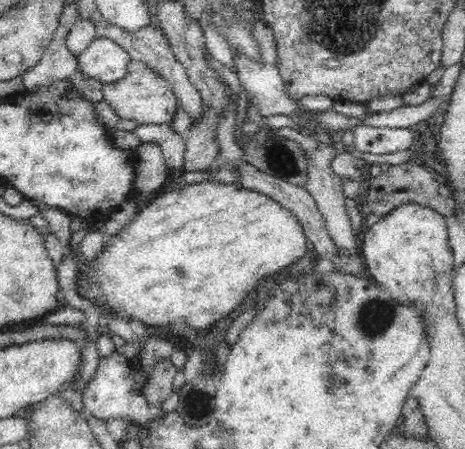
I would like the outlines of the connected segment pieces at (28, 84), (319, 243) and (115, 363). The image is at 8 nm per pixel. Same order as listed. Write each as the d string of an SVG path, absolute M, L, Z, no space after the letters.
M74 3L63 7L60 25L42 59L38 60L36 66L28 68L26 73L20 75L24 84L24 94L40 92L42 88L52 88L58 82L66 82L76 74L77 58L66 49L65 39L78 19Z
M244 162L244 166L241 168L240 174L240 185L244 189L266 195L266 197L276 201L278 205L284 206L284 208L290 211L290 213L294 213L294 217L298 219L305 237L314 245L316 252L318 252L322 259L327 258L330 260L330 262L332 262L332 264L334 264L334 266L336 266L336 268L342 273L350 273L354 275L358 274L358 272L364 268L364 260L362 260L362 256L359 254L352 255L351 257L346 257L346 255L340 257L340 255L338 255L336 245L334 245L334 241L330 239L329 232L327 231L324 215L318 210L313 196L307 191L306 187L300 188L276 177L272 177L264 172L260 172L256 167L246 162Z
M113 354L111 357L102 358L98 362L96 373L84 384L74 386L76 392L81 395L82 411L90 416L102 420L108 424L108 420L120 420L123 422L134 421L136 423L150 424L150 408L146 403L146 397L141 392L135 392L133 388L133 377L131 376L131 363L120 354Z

